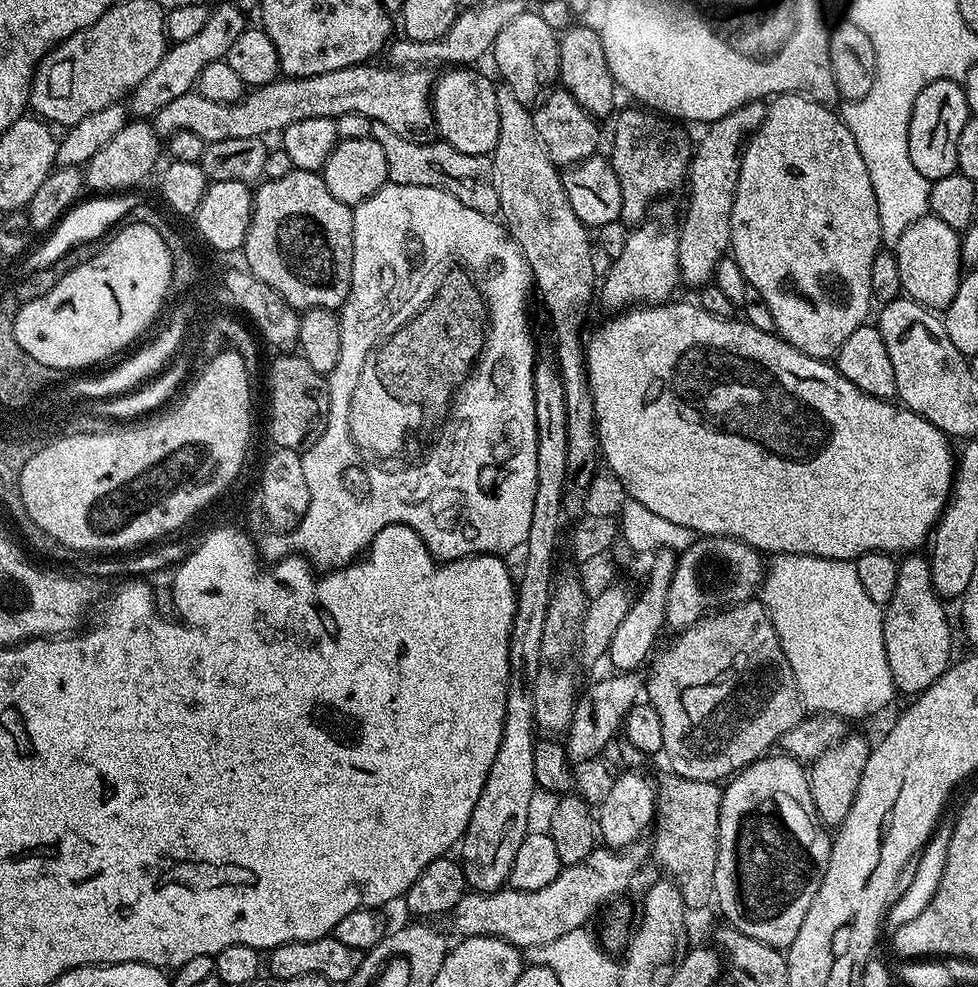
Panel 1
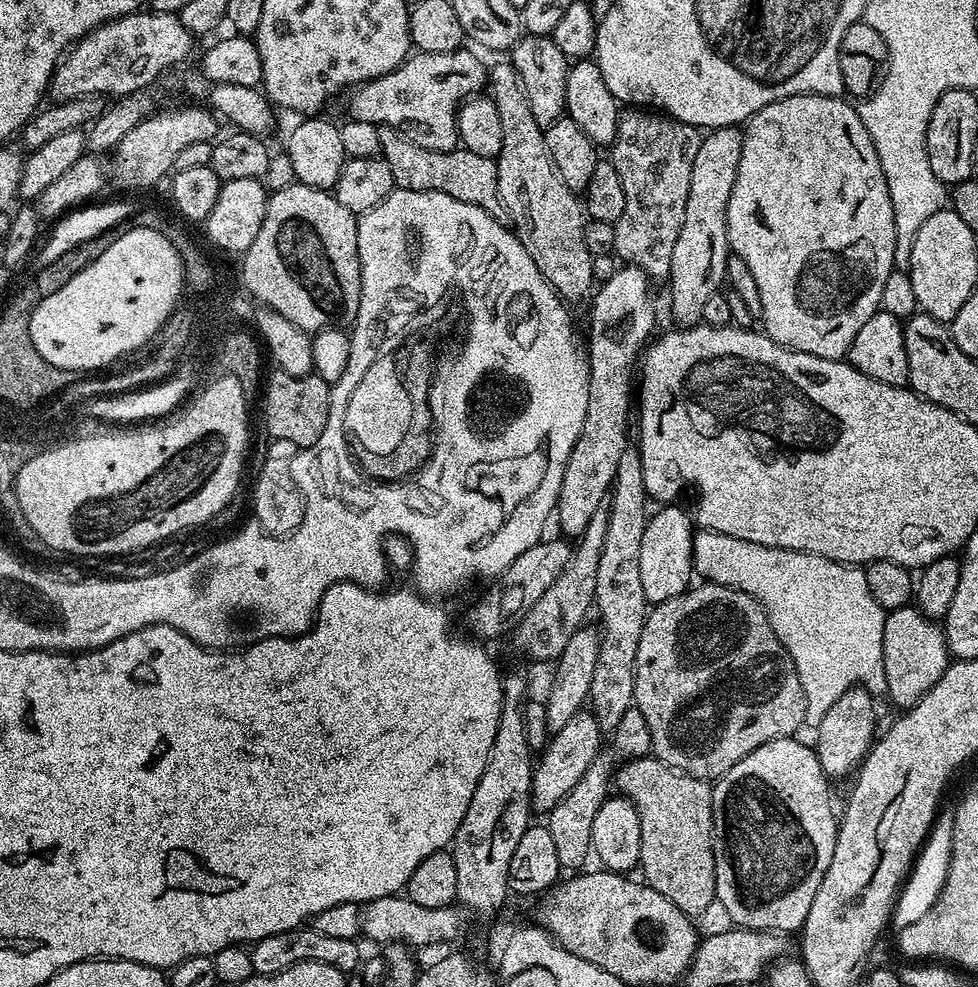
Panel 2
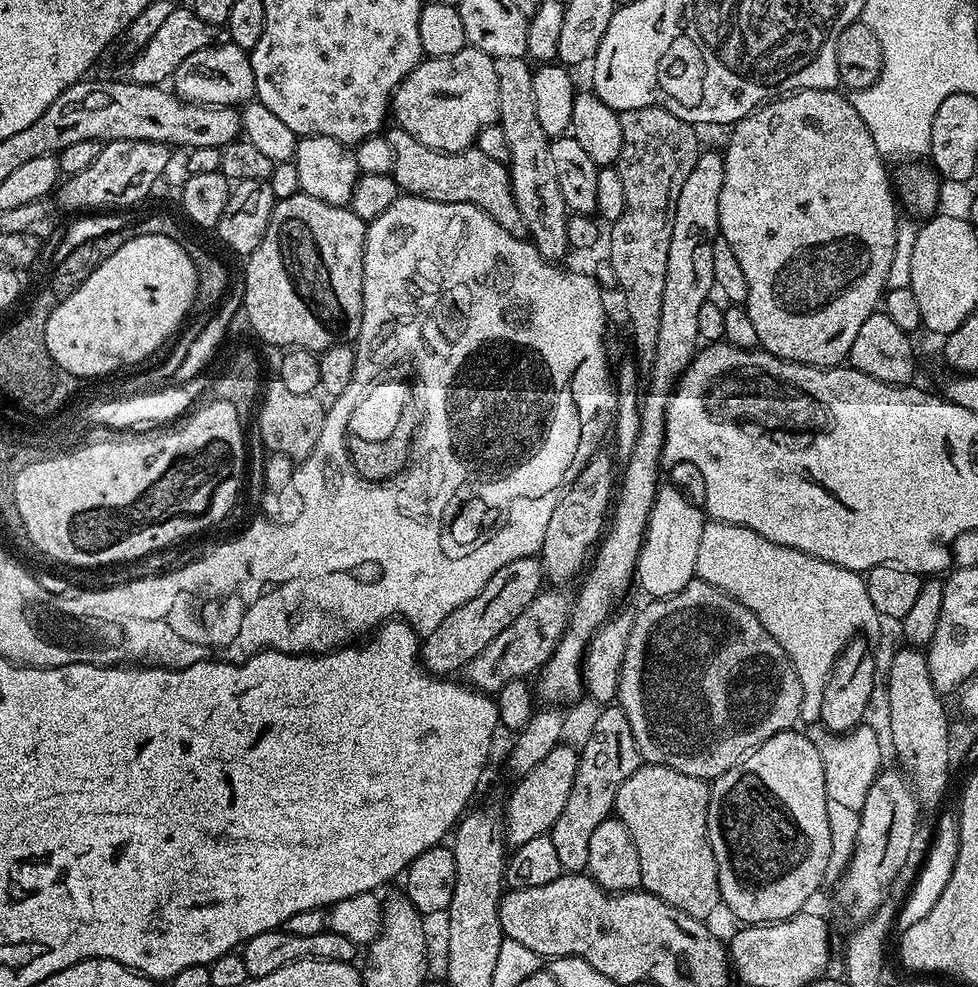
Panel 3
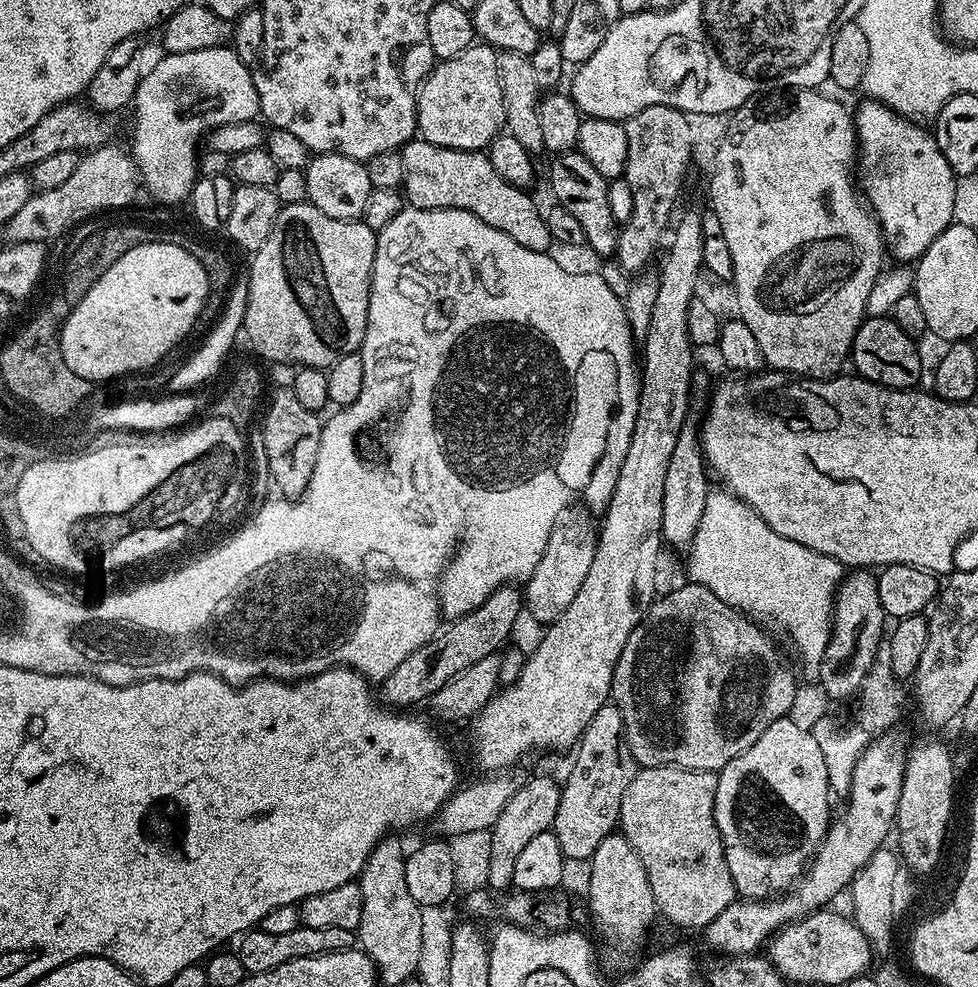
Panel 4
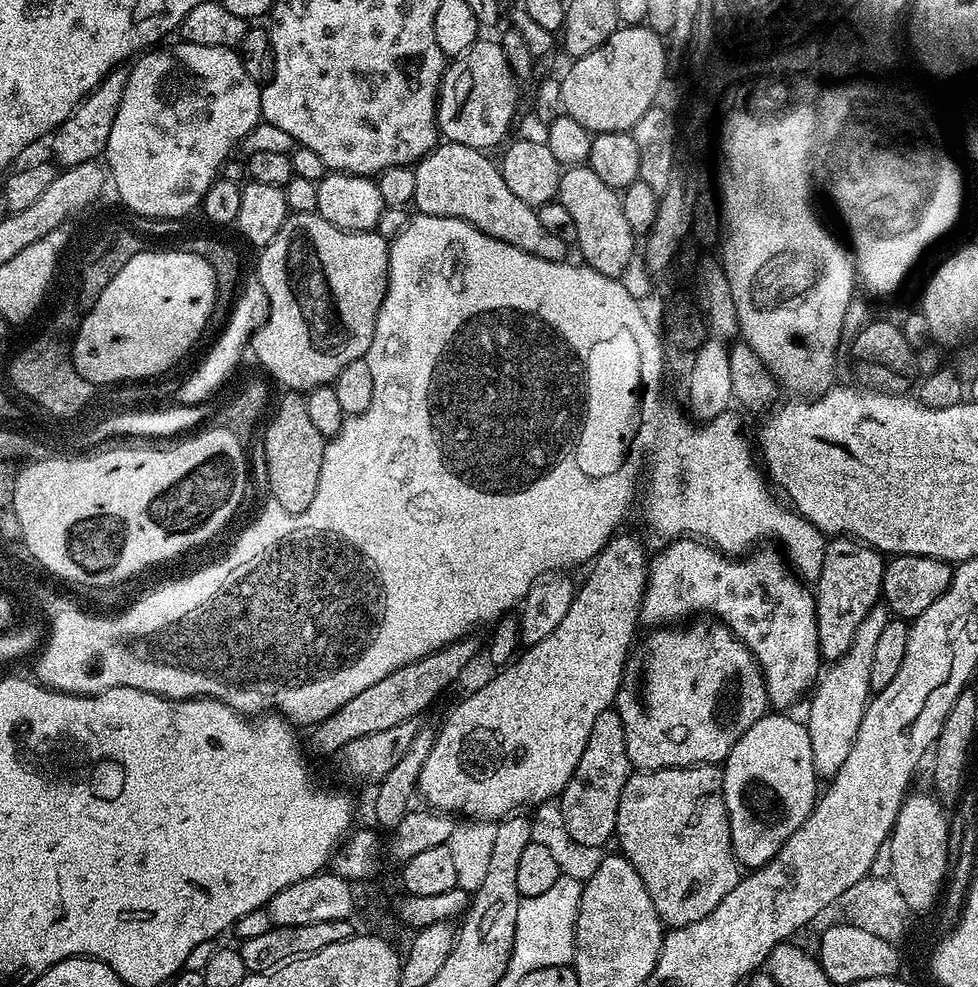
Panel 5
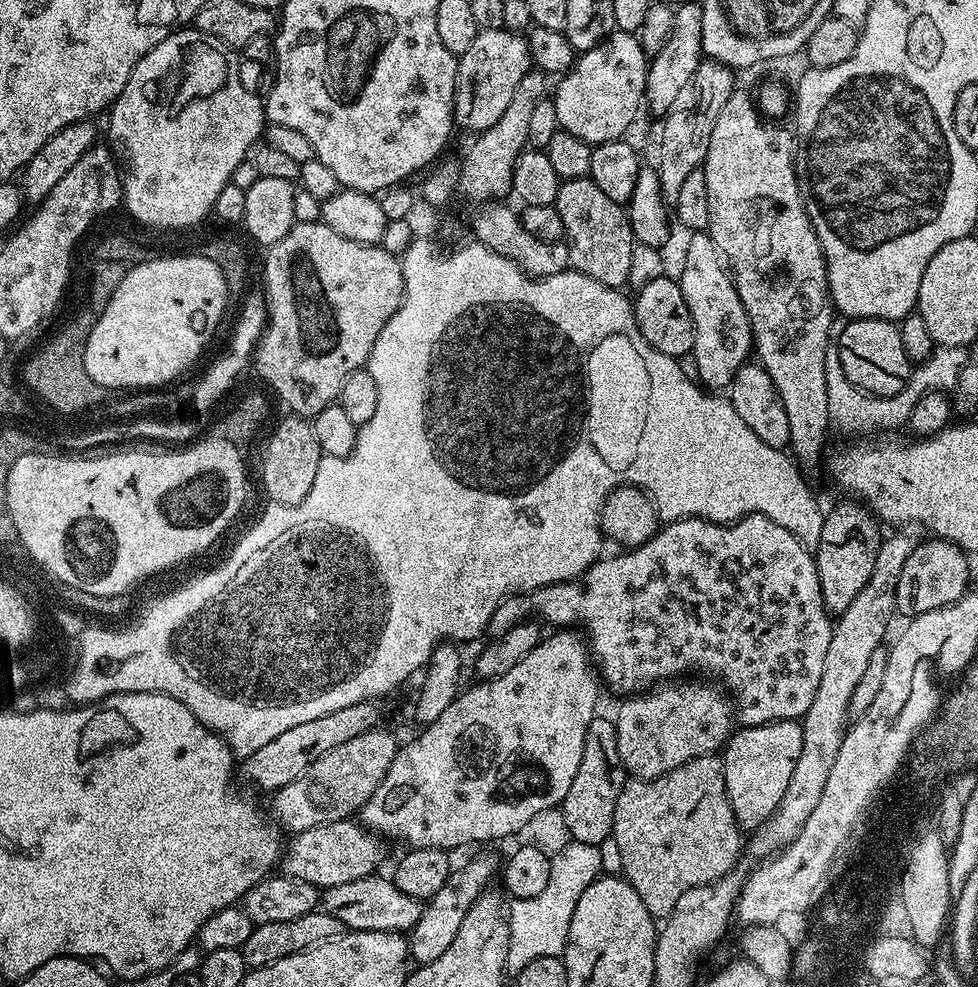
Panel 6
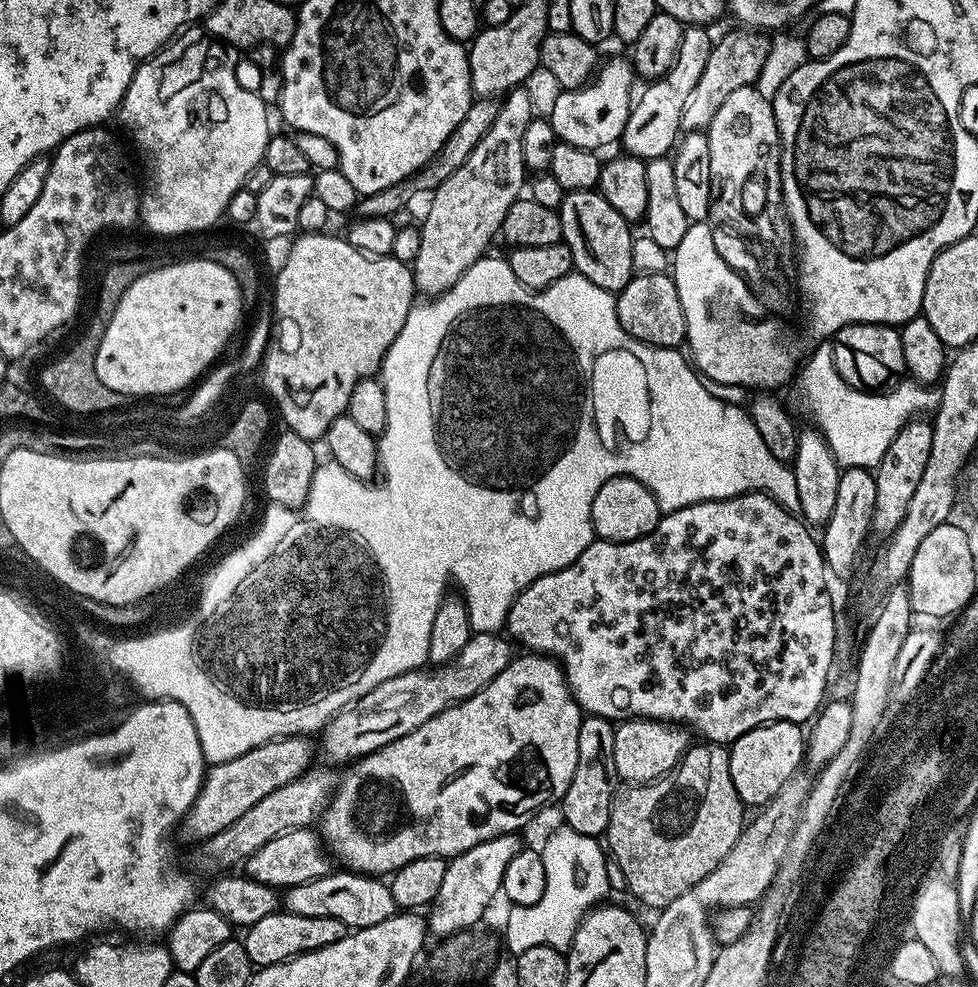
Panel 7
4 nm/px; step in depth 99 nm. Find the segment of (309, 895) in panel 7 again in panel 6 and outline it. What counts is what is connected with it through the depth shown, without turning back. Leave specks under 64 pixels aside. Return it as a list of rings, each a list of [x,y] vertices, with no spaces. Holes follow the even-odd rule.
[[[373,874],[358,878],[358,882],[345,882],[342,886],[325,888],[322,892],[323,911],[334,914],[345,929],[354,932],[399,932],[411,933],[413,926],[422,918],[424,904],[410,894],[402,894],[387,875]]]

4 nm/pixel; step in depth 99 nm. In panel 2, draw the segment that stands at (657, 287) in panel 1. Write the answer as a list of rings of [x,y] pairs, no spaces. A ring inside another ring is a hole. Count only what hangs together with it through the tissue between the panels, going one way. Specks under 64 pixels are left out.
[[[620,266],[610,279],[603,281],[595,289],[590,300],[592,309],[588,312],[588,344],[586,343],[588,357],[586,422],[582,422],[580,437],[578,442],[574,442],[574,450],[566,462],[560,496],[554,509],[555,523],[556,520],[560,523],[561,530],[565,532],[561,533],[568,538],[579,538],[584,535],[586,526],[590,526],[590,517],[593,516],[594,510],[598,510],[598,502],[602,502],[609,495],[618,470],[618,462],[621,461],[623,451],[630,445],[628,407],[631,404],[633,407],[634,404],[634,369],[637,367],[642,349],[653,335],[652,327],[656,324],[656,308],[652,305],[652,292],[648,287],[650,281],[640,268]]]

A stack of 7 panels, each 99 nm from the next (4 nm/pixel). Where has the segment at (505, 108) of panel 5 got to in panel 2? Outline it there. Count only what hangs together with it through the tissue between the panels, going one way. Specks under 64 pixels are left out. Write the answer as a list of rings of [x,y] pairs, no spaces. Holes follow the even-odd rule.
[[[413,51],[407,60],[390,70],[390,74],[382,74],[359,85],[347,97],[347,115],[377,126],[390,126],[426,150],[453,151],[460,138],[456,113],[465,100],[475,97],[486,84],[486,64],[484,68],[475,51],[464,51],[446,54]]]

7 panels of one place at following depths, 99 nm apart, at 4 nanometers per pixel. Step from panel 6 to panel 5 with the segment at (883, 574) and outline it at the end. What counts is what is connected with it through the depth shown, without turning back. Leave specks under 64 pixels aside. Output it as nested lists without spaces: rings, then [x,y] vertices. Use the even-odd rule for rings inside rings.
[[[883,603],[875,604],[862,618],[862,626],[858,626],[858,634],[854,634],[854,642],[850,642],[850,650],[842,654],[842,658],[831,661],[823,669],[814,691],[811,693],[812,705],[808,708],[806,727],[810,734],[810,750],[814,754],[814,770],[817,777],[831,778],[835,776],[842,762],[850,754],[850,746],[858,738],[858,726],[862,726],[864,711],[872,687],[870,686],[870,666],[874,663],[874,649],[882,630],[888,624],[890,613]]]

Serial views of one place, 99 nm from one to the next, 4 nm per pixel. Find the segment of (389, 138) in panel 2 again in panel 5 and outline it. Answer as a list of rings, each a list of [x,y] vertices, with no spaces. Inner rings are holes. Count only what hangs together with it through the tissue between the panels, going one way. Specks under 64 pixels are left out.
[[[437,143],[414,165],[414,198],[412,204],[421,216],[438,218],[458,218],[486,234],[534,254],[534,258],[544,258],[546,262],[561,262],[570,252],[569,241],[558,238],[538,222],[535,208],[531,208],[522,198],[518,198],[502,182],[497,161],[492,160],[487,151],[461,144]]]

